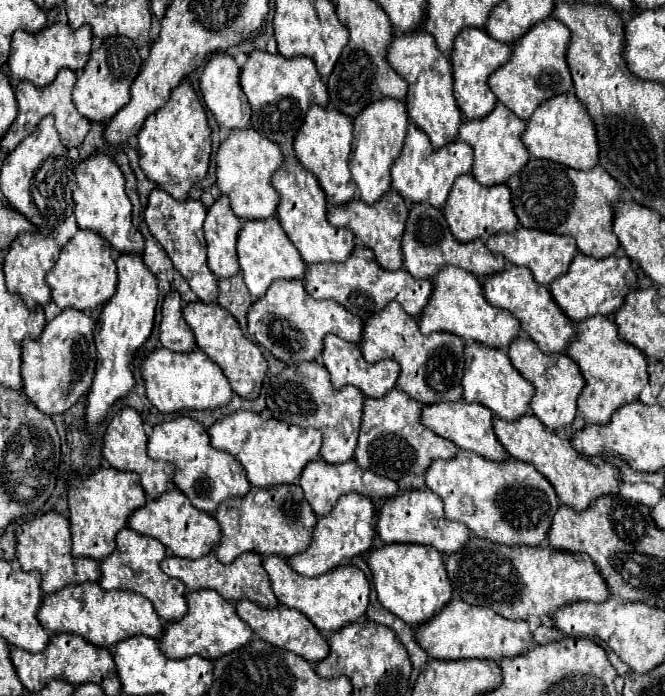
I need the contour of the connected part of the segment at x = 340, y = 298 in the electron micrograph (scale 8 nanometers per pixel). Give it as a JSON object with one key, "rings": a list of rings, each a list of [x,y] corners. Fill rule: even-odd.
{"rings":[[[356,242],[352,256],[346,262],[324,262],[324,264],[308,264],[304,274],[304,288],[316,300],[334,300],[344,306],[348,312],[368,320],[376,312],[380,312],[388,302],[396,300],[404,312],[410,316],[420,316],[420,310],[428,304],[432,294],[432,284],[428,280],[416,280],[406,270],[388,272],[380,268],[374,260],[370,248]]]}

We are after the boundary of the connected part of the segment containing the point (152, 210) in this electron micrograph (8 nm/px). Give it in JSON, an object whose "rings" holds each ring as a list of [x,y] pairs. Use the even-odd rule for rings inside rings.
{"rings":[[[154,188],[148,194],[148,206],[144,210],[144,222],[148,224],[150,234],[158,240],[158,244],[166,250],[168,258],[172,260],[174,268],[184,276],[184,280],[190,284],[192,292],[202,302],[216,302],[218,296],[218,280],[208,270],[206,264],[206,240],[202,232],[202,224],[206,218],[206,208],[198,200],[174,200],[168,192]]]}

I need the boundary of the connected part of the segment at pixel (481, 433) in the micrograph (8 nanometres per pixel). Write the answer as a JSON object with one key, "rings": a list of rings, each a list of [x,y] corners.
{"rings":[[[460,400],[460,402],[452,402],[452,404],[440,402],[440,404],[422,406],[420,422],[426,428],[430,428],[432,432],[436,432],[438,436],[442,436],[446,440],[452,440],[458,448],[476,452],[476,454],[480,454],[480,456],[484,456],[488,460],[494,460],[494,462],[510,458],[506,454],[506,450],[498,444],[496,436],[494,436],[494,430],[492,430],[492,412],[488,408],[484,408],[482,404],[468,404],[468,402]]]}

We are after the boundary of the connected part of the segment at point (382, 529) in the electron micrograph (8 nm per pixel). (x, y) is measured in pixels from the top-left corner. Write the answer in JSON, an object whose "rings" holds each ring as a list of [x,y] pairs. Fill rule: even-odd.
{"rings":[[[428,488],[410,490],[404,494],[398,494],[394,498],[388,498],[380,506],[376,532],[378,532],[380,540],[384,540],[386,544],[404,544],[404,542],[426,544],[426,546],[438,548],[438,552],[444,552],[444,554],[452,554],[452,552],[460,550],[470,538],[470,532],[464,524],[444,518],[442,500]]]}

